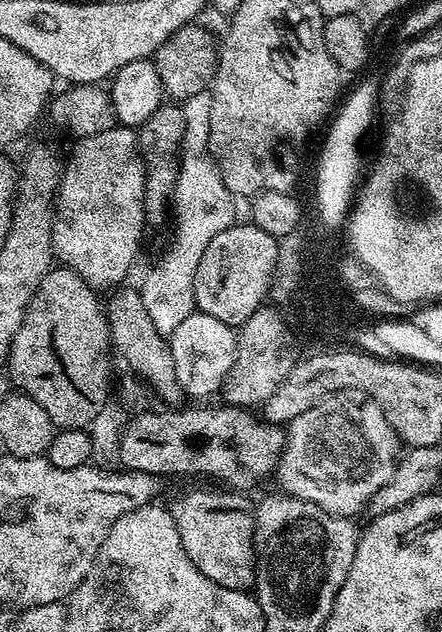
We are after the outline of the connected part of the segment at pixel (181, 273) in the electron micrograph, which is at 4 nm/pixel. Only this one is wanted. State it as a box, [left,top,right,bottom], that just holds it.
[141,89,236,336]

